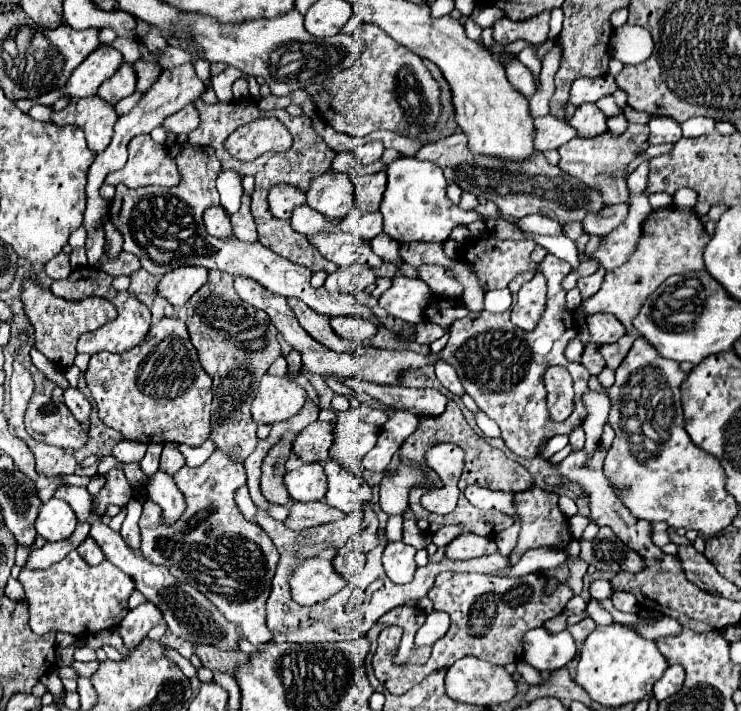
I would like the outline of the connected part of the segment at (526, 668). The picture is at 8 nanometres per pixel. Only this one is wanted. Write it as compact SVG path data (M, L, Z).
M524 661L517 662L517 672L529 685L538 685L544 682L541 673Z

